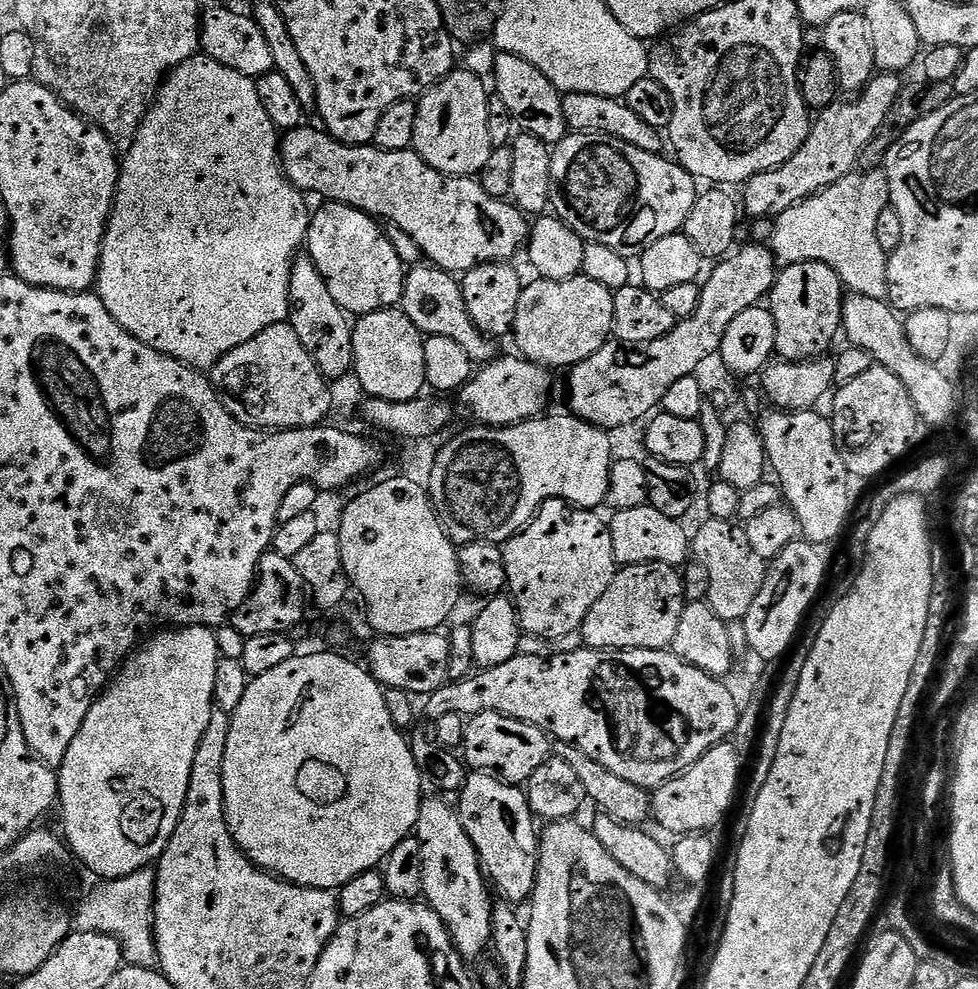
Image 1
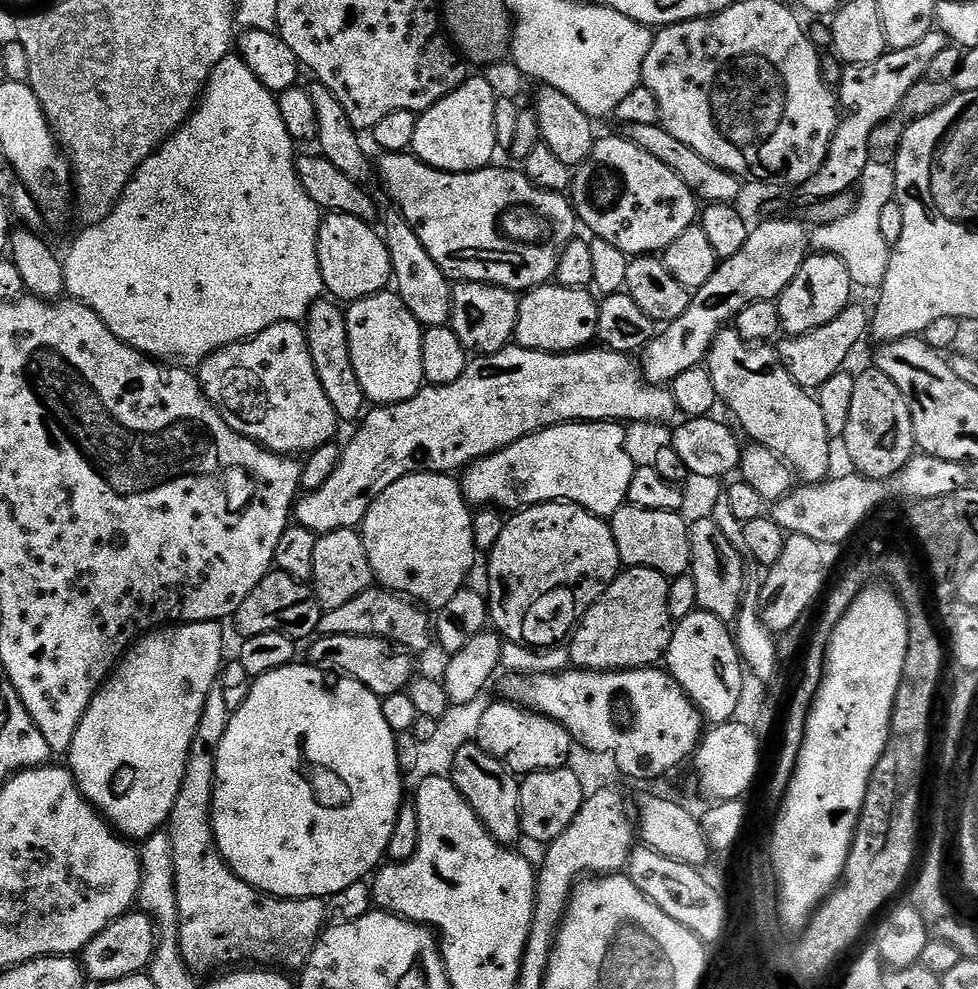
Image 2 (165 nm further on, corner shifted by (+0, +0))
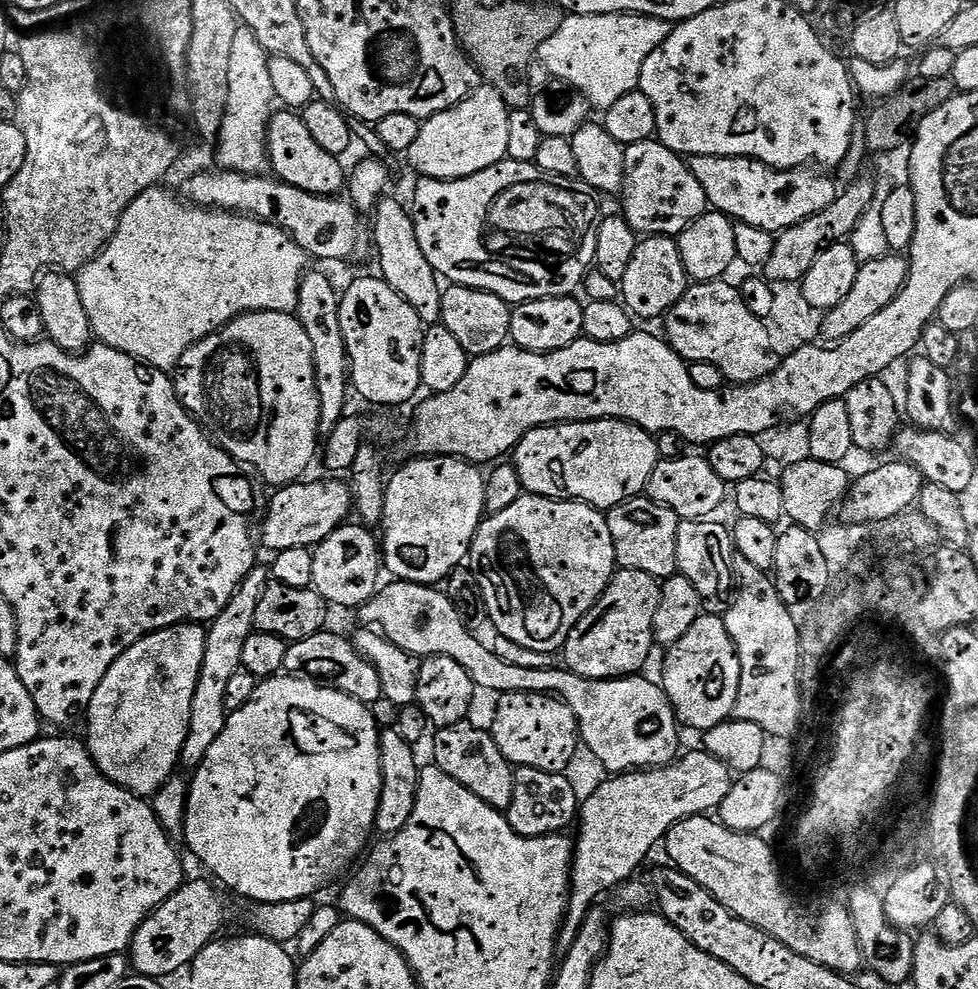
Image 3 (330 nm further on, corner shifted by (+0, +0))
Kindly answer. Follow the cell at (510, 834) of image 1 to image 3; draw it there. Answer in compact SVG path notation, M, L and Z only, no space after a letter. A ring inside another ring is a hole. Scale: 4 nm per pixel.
M469 722L452 724L449 728L436 728L432 740L432 756L435 767L440 768L454 782L462 782L466 790L478 794L482 802L491 808L506 810L510 806L510 798L514 798L513 765L498 750L491 731L487 727L475 728Z

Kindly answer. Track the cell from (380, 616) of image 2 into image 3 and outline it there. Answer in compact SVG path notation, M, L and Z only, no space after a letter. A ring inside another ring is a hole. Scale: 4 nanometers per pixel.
M393 579L391 583L377 588L376 593L358 609L359 623L363 627L376 629L387 640L394 642L394 646L412 656L454 658L454 662L470 674L477 689L484 691L485 688L495 694L546 692L549 696L557 696L576 715L583 747L588 747L592 756L601 759L605 773L660 768L677 759L681 751L681 729L672 703L657 681L655 684L652 680L643 680L640 674L622 676L618 680L591 680L563 666L510 666L510 662L502 662L498 654L490 654L490 650L478 642L475 631L469 629L459 617L447 591L409 580Z

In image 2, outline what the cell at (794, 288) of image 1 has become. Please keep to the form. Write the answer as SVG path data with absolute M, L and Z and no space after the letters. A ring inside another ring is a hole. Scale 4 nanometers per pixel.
M816 252L804 257L798 274L786 286L786 290L778 298L780 310L780 326L787 335L801 336L810 330L818 330L818 326L826 326L826 322L834 322L842 310L853 303L854 285L850 278L850 270L846 270L846 262L842 262L830 252Z

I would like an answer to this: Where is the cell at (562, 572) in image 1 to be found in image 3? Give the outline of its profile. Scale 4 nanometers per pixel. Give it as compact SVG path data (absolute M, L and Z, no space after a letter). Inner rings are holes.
M525 494L507 510L485 515L472 540L470 567L481 584L487 619L510 642L556 654L563 649L570 630L598 602L598 598L618 570L614 538L610 538L607 515L579 500L551 500Z

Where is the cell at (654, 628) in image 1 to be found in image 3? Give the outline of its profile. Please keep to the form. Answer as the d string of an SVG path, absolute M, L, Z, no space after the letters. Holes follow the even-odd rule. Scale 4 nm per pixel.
M620 568L612 576L606 590L594 602L594 606L570 630L562 649L563 667L568 671L578 674L582 678L591 680L618 680L622 676L635 676L641 671L640 667L648 660L648 655L654 649L654 613L658 610L660 601L661 581L650 574L642 574L642 570Z

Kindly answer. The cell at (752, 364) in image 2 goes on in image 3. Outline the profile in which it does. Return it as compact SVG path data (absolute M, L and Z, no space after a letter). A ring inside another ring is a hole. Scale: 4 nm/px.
M723 279L689 286L680 301L663 317L663 335L685 361L710 362L710 366L718 366L729 385L752 384L769 376L781 358L771 349L767 323L750 314L746 302L742 302L739 287L728 283Z

